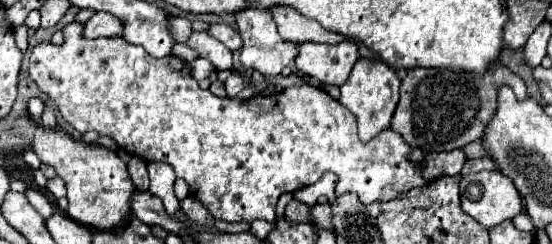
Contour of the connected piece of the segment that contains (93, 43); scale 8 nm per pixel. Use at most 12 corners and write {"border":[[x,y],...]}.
{"border":[[123,38],[31,50],[75,130],[171,164],[215,220],[273,222],[339,176],[427,184],[323,88],[217,98]]}

